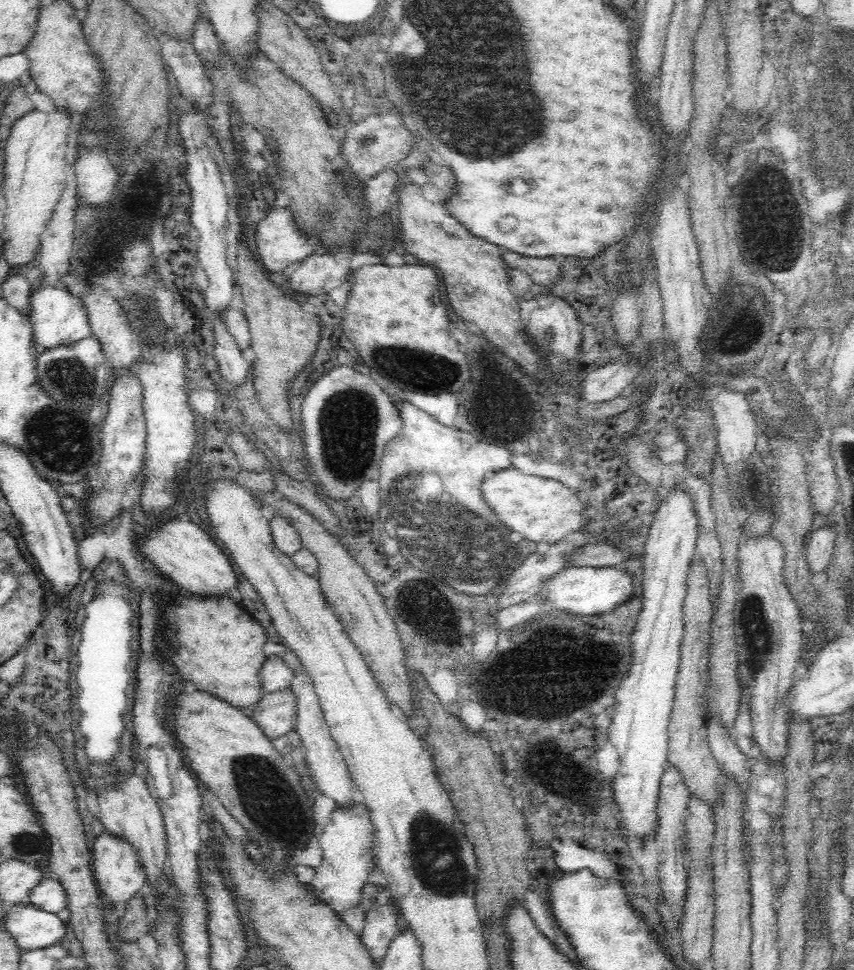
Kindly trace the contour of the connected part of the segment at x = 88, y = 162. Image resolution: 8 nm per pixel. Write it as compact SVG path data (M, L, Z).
M102 149L77 150L74 162L77 196L86 204L106 206L114 196L118 173Z

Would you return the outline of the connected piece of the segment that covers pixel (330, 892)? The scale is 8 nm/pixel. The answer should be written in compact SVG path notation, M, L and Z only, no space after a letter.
M362 802L356 804L350 810L343 810L343 808L337 807L334 810L334 814L332 814L332 822L326 826L319 840L320 845L322 845L322 851L324 851L323 862L319 866L320 870L316 872L314 882L310 882L309 886L312 887L314 895L318 895L318 898L321 898L340 916L342 910L358 906L358 900L362 894L362 887L364 884L367 884L369 875L371 874L370 868L374 866L375 862L375 857L373 856L374 830L372 829L367 809L363 806Z

